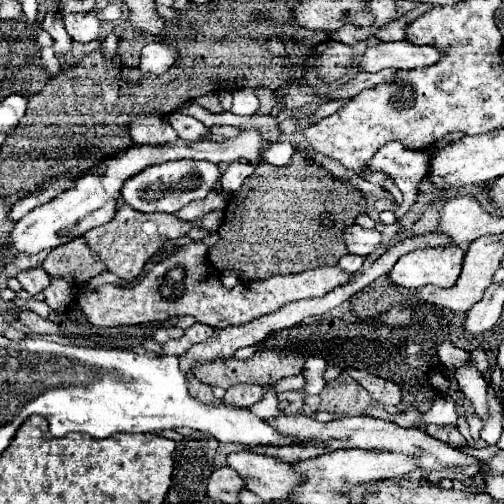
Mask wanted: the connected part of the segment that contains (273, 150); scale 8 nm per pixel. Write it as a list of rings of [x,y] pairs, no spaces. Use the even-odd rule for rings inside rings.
[[[288,140],[286,142],[272,142],[266,148],[270,148],[270,152],[262,152],[260,162],[270,162],[272,166],[286,166],[292,158],[292,152],[294,152],[294,148]]]

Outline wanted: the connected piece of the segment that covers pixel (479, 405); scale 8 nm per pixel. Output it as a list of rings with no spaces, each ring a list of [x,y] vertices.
[[[464,364],[462,368],[458,368],[456,378],[458,378],[460,390],[464,392],[466,398],[472,400],[476,412],[484,420],[484,416],[488,412],[488,406],[486,406],[486,380],[480,376],[480,372],[472,364]]]

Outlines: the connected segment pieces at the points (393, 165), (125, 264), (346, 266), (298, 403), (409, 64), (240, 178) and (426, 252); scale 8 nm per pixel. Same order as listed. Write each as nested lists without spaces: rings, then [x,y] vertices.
[[[388,142],[372,156],[366,170],[382,172],[398,186],[404,202],[396,208],[395,213],[402,218],[414,206],[418,184],[428,174],[428,152],[408,150],[400,142]]]
[[[124,204],[118,208],[112,222],[88,230],[84,234],[84,238],[86,238],[88,246],[98,254],[98,258],[108,266],[110,272],[114,272],[116,276],[120,276],[124,280],[134,280],[142,272],[148,258],[164,242],[178,240],[178,238],[186,236],[188,230],[194,226],[200,226],[206,230],[218,230],[222,220],[224,220],[224,210],[214,210],[214,212],[208,212],[206,216],[202,216],[194,222],[186,222],[174,214],[142,214],[142,212],[136,212],[134,208],[130,208],[128,204]]]
[[[346,254],[346,256],[338,262],[338,266],[340,266],[342,270],[350,272],[350,274],[358,272],[358,270],[362,268],[362,264],[364,264],[364,256],[354,256],[354,254]]]
[[[287,391],[281,393],[280,398],[290,402],[290,405],[284,409],[284,414],[287,416],[296,415],[298,413],[297,408],[302,408],[304,405],[302,393],[299,391]]]
[[[384,42],[378,46],[368,48],[362,58],[358,60],[360,72],[380,72],[384,68],[394,70],[410,70],[410,68],[422,68],[430,66],[436,60],[440,60],[442,52],[432,46],[416,46],[402,42]]]
[[[236,160],[236,162],[228,164],[228,166],[224,168],[224,172],[222,172],[222,178],[220,178],[222,190],[228,192],[228,194],[240,190],[242,182],[244,182],[248,176],[252,176],[254,170],[256,170],[256,164],[250,164],[250,162],[240,162],[240,160]]]
[[[424,248],[404,254],[392,268],[390,280],[404,288],[420,288],[434,284],[452,288],[462,270],[460,248]]]

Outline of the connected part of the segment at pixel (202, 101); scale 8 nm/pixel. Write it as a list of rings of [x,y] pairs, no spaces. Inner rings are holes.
[[[216,94],[202,96],[202,98],[198,98],[196,102],[198,102],[202,108],[206,108],[208,112],[212,112],[212,114],[220,114],[220,112],[224,112],[224,110],[222,110],[222,106],[220,106],[220,100],[218,100],[218,96],[216,96]]]

